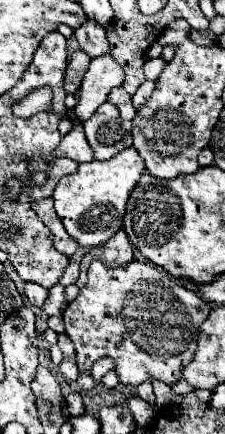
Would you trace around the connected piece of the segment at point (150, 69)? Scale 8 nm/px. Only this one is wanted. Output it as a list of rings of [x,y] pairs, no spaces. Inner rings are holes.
[[[155,57],[155,59],[147,59],[145,61],[145,78],[149,81],[157,81],[157,77],[159,77],[159,73],[163,71],[163,67],[165,67],[165,59],[163,57]]]

